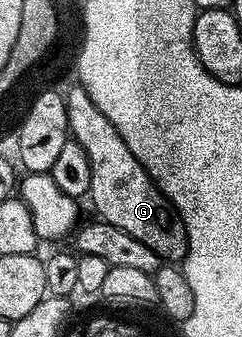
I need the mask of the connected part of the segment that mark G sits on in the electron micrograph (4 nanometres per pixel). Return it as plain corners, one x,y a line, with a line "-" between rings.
74,82
70,89
65,89
64,99
70,136
82,147
84,154
88,154
88,170
92,170
88,201
98,211
97,219
132,234
132,238
156,250
163,262
185,261
188,242
184,222
138,161
136,154
128,150
128,142
124,142
116,126
104,118
104,110
92,102
81,83

